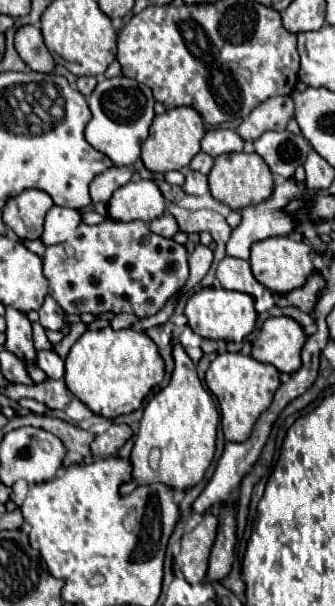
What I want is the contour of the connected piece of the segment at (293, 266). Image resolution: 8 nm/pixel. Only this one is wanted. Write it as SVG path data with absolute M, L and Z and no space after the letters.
M269 237L253 243L251 249L251 269L261 285L275 293L289 293L305 285L307 277L313 273L313 249L305 241L293 241L291 237Z

